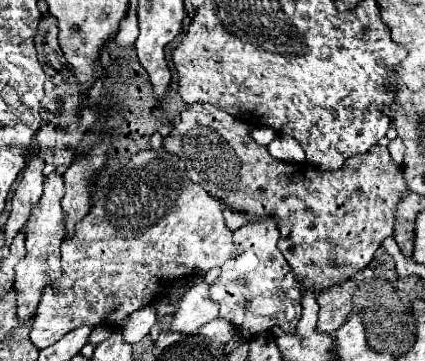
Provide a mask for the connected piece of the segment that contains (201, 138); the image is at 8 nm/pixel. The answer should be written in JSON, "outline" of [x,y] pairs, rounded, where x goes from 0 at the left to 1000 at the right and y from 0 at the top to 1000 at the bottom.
{"outline":[[[489,285],[452,291],[424,319],[424,341],[405,357],[400,380],[386,385],[386,413],[419,429],[438,452],[438,479],[452,507],[475,512],[475,524],[527,557],[546,584],[574,590],[588,618],[640,601],[664,657],[664,706],[682,729],[711,801],[739,817],[781,789],[805,789],[875,723],[899,662],[918,657],[927,640],[927,579],[941,535],[955,529],[946,474],[918,446],[913,407],[904,402],[880,402],[861,424],[814,440],[795,474],[753,474],[739,463],[720,468],[715,452],[678,457],[668,446],[649,446],[631,424],[631,407],[607,402],[588,380],[584,341]]]}

